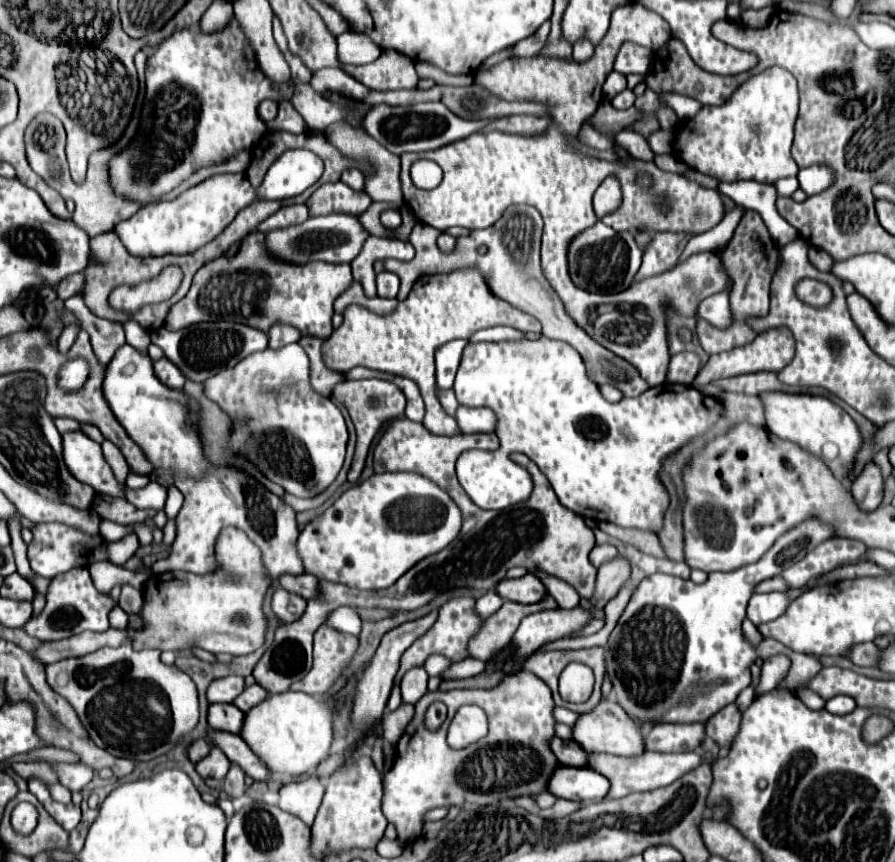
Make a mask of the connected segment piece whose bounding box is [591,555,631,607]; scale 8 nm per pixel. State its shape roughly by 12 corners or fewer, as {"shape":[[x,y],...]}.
{"shape":[[615,557],[599,567],[591,603],[605,603],[629,581],[631,565]]}

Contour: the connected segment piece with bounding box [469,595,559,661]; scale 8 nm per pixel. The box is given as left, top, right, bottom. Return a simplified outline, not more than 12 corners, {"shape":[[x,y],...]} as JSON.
{"shape":[[551,595],[533,605],[505,601],[469,643],[489,661],[511,640],[523,617],[557,609]]}

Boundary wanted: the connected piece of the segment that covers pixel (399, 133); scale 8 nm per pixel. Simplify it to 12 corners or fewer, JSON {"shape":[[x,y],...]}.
{"shape":[[441,103],[375,105],[363,129],[393,155],[485,129]]}

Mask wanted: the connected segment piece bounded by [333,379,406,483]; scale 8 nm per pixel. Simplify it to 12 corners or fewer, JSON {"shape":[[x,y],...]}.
{"shape":[[347,381],[335,387],[357,431],[347,479],[355,483],[379,427],[404,416],[393,383]]}

